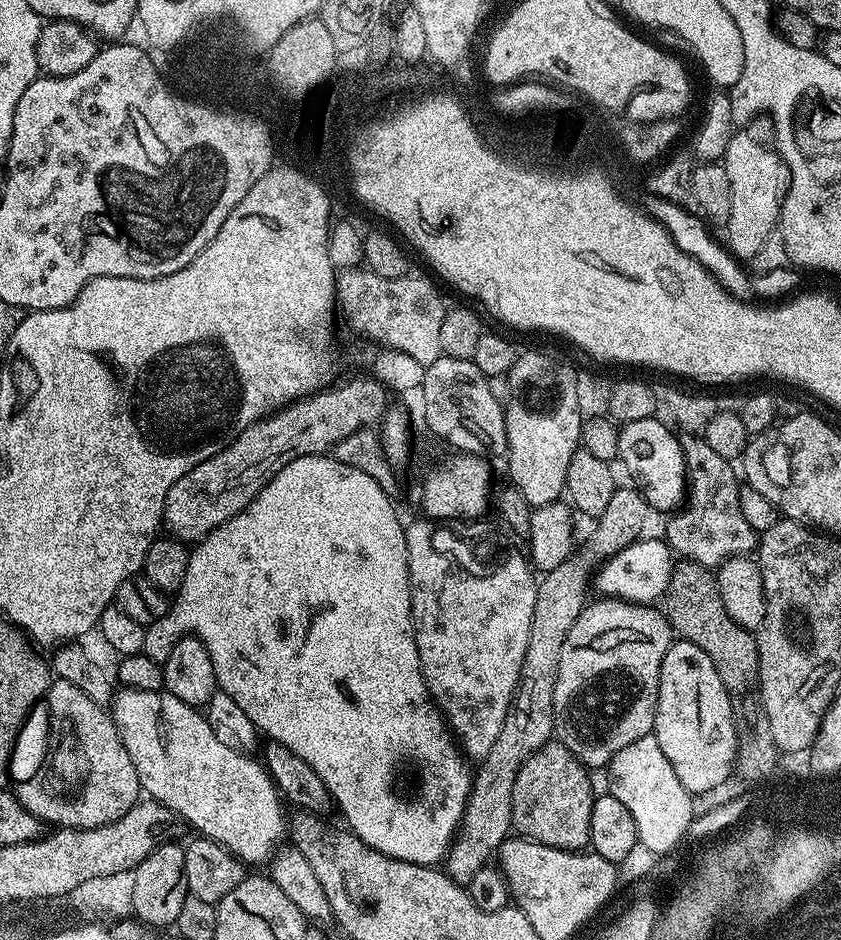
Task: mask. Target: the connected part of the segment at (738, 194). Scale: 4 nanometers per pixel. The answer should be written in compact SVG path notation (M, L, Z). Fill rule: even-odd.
M748 130L733 135L722 161L730 178L730 218L726 221L726 247L741 262L749 262L763 244L773 239L780 222L782 202L790 186L790 170L783 155L775 147L763 144Z

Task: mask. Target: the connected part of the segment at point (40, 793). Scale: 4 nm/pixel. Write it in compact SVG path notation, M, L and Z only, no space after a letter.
M59 678L53 679L48 687L46 705L51 732L48 753L38 772L29 781L15 785L18 802L22 802L24 809L44 821L45 825L56 828L97 828L122 818L141 799L142 789L134 762L130 762L130 754L126 754L126 746L122 746L122 738L111 715L78 687Z

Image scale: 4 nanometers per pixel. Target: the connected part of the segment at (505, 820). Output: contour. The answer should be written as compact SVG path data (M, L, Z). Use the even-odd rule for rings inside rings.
M617 487L609 505L595 519L595 526L581 548L579 545L578 551L539 579L534 598L534 618L530 618L530 642L526 642L526 658L522 662L516 692L512 695L512 705L506 714L506 722L502 722L502 734L498 734L494 746L490 746L490 754L479 761L477 768L480 769L475 769L464 822L452 847L448 849L446 871L456 883L468 885L474 874L478 874L478 870L491 861L488 860L491 856L493 859L500 843L509 839L513 831L514 778L518 778L518 770L526 758L530 758L530 754L549 743L554 736L552 699L562 642L566 642L570 626L578 622L578 614L582 614L589 599L587 588L590 588L593 572L601 562L620 553L641 537L647 514L650 514L648 502L638 488Z

